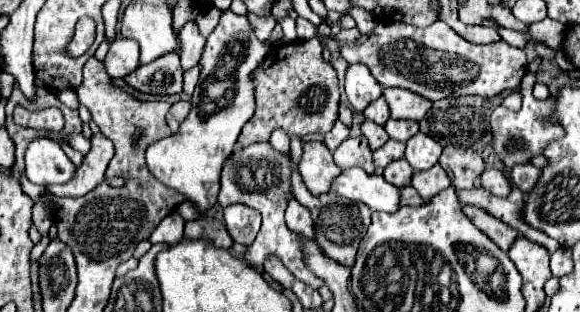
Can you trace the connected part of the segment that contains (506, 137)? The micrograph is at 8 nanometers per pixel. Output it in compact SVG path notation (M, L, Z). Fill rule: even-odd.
M528 73L522 81L522 97L524 97L524 105L520 111L512 111L512 109L506 109L506 107L496 107L494 113L492 113L492 119L490 119L490 125L492 125L492 145L494 145L494 151L498 155L498 159L506 165L506 167L512 167L516 163L528 163L532 159L532 155L538 155L542 153L542 149L564 135L564 129L560 125L552 125L546 117L552 113L552 105L554 105L554 99L548 97L546 101L538 101L532 97L532 87L534 87L534 73Z

